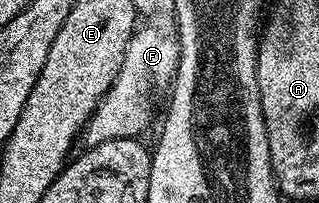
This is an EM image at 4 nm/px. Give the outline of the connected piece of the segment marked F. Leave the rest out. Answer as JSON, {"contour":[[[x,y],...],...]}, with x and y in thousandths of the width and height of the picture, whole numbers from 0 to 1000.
{"contour":[[[470,103],[461,133],[436,128],[420,177],[401,202],[401,241],[389,261],[389,320],[376,320],[376,360],[339,438],[339,458],[295,542],[282,591],[257,635],[254,700],[273,729],[313,714],[342,685],[417,685],[442,670],[442,645],[470,606],[483,547],[470,532],[483,448],[505,429],[530,433],[558,350],[558,163],[542,128],[508,103]]]}

